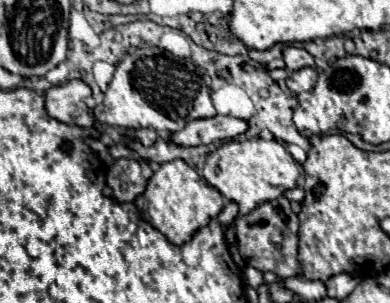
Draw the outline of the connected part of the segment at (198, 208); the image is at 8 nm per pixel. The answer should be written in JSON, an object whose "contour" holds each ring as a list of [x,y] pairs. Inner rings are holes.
{"contour":[[[172,160],[160,166],[148,180],[144,194],[134,200],[142,220],[146,220],[152,228],[160,230],[172,244],[180,246],[192,240],[192,236],[210,224],[210,220],[218,218],[224,208],[224,198],[216,188],[208,186],[204,178],[198,176],[196,168],[186,164],[184,160]]]}

